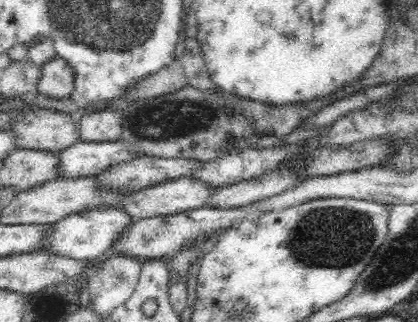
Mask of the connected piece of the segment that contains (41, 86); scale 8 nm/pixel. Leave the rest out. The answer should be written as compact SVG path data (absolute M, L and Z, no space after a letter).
M59 56L41 66L41 76L36 91L46 97L67 97L75 90L75 73L68 62Z

